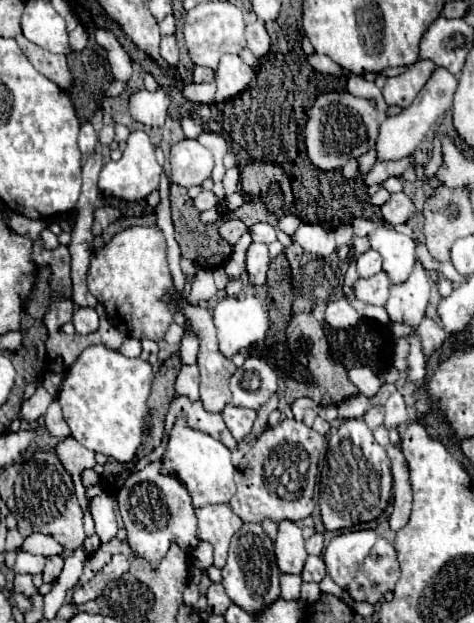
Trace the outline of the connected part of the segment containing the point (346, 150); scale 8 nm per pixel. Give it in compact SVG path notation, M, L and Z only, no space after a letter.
M323 93L317 97L315 105L309 111L307 121L307 155L311 163L319 169L337 169L343 167L349 157L363 155L377 141L379 121L377 111L363 97L353 97L351 93Z

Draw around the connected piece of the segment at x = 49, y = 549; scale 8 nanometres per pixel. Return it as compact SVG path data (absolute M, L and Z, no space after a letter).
M33 533L21 545L19 551L27 551L27 553L33 553L33 555L43 555L43 557L51 557L51 555L61 553L63 547L53 537L47 537L47 535L41 535L41 533Z

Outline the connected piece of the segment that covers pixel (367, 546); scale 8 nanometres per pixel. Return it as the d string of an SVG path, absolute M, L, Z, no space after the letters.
M349 531L333 537L323 555L327 575L339 587L347 587L353 581L361 561L375 545L375 541L377 541L375 531Z

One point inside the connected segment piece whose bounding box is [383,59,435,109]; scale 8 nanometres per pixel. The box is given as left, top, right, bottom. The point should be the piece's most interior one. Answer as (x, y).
(401, 90)

